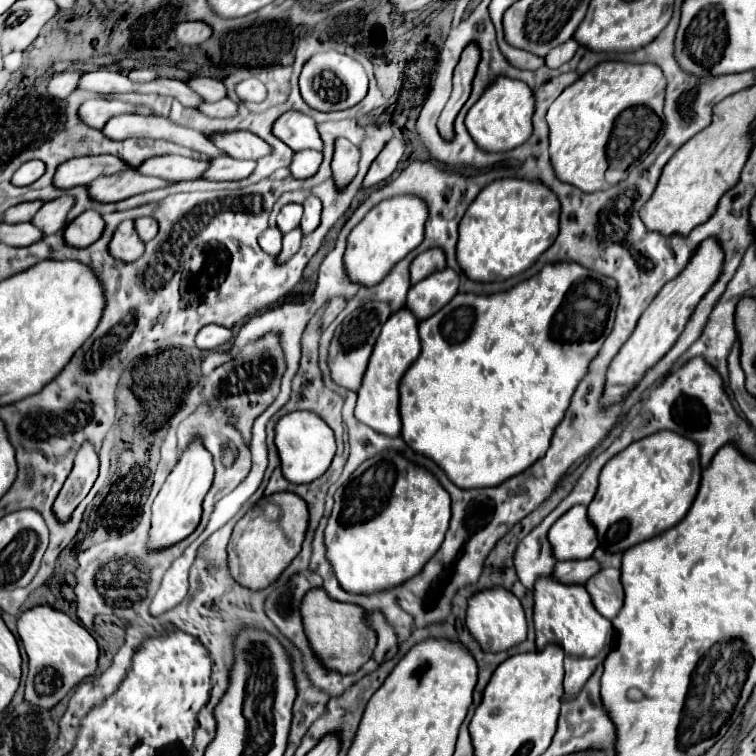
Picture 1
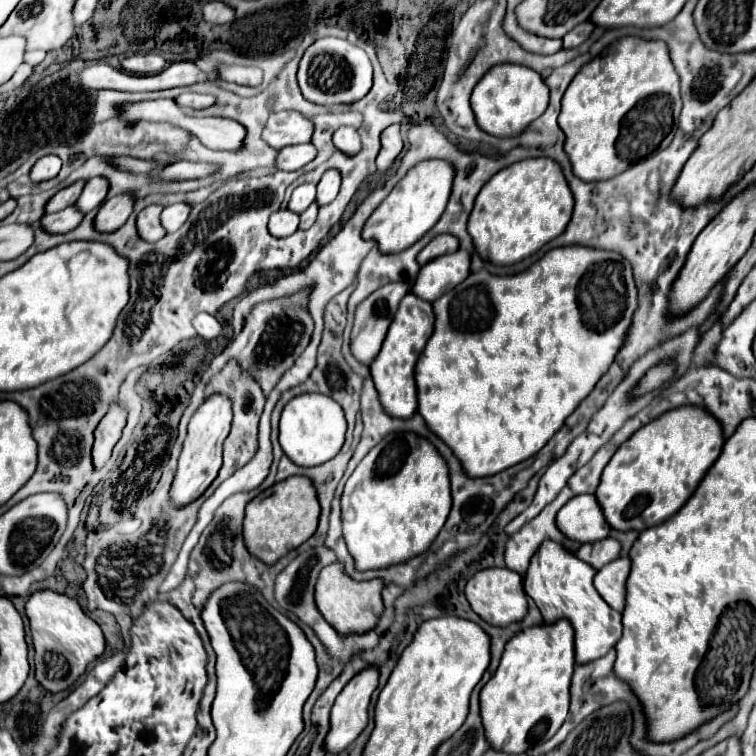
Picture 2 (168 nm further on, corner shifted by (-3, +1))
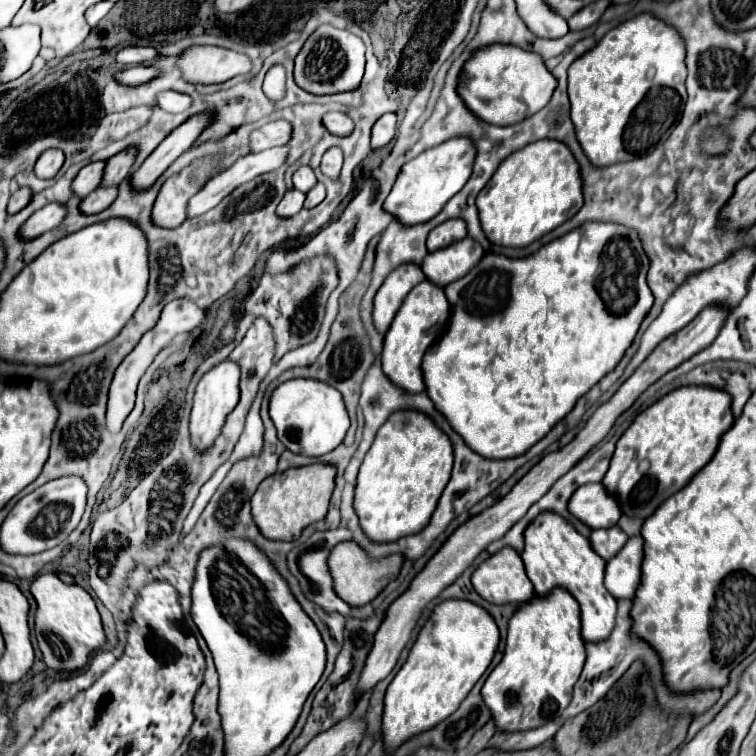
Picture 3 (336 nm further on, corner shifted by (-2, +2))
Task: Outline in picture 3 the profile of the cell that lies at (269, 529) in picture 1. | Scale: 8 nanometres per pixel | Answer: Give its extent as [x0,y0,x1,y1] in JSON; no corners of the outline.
[252,465,334,541]

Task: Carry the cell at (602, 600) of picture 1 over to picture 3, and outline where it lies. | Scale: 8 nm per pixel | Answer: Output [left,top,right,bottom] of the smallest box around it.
[604,537,642,599]

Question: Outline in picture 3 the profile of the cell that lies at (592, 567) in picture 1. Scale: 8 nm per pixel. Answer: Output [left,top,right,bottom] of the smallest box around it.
[590,527,628,561]

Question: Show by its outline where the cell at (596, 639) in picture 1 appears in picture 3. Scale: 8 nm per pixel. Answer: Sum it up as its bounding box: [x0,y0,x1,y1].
[522,513,616,643]

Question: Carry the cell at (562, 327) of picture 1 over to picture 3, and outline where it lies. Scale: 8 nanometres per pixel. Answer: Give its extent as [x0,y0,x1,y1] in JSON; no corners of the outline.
[422,223,654,459]

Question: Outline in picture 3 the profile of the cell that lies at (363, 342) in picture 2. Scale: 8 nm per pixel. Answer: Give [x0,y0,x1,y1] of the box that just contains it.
[372,265,424,333]

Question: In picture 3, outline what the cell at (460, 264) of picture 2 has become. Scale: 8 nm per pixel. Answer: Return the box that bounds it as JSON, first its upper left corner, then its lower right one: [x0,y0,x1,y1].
[420,237,484,287]

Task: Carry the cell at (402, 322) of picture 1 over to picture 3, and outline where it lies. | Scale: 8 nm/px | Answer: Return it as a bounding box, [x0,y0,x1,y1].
[382,281,450,395]

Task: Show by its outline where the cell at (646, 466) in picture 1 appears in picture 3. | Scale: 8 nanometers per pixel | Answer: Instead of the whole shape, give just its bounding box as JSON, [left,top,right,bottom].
[602,387,734,519]

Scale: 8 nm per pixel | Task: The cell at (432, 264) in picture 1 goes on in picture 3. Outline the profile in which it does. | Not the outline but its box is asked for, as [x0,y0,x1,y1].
[426,219,466,251]

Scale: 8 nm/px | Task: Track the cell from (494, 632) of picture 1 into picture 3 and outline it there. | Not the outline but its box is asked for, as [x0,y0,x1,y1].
[472,549,534,605]

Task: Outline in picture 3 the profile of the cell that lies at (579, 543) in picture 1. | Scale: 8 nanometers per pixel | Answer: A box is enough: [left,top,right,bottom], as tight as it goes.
[568,483,620,529]

